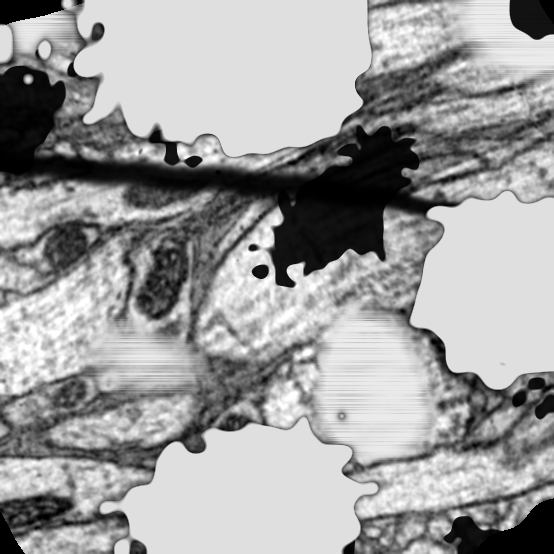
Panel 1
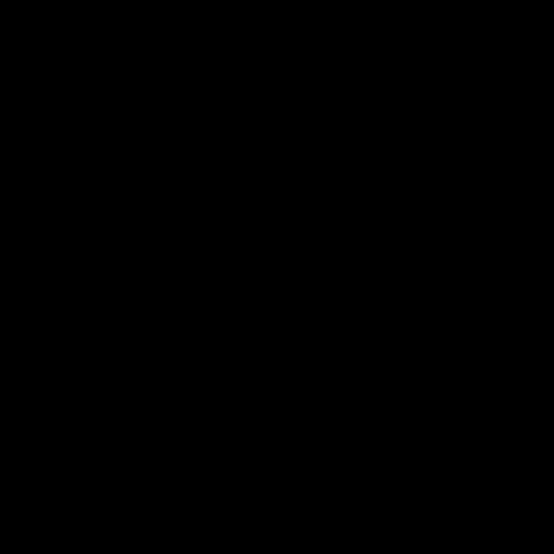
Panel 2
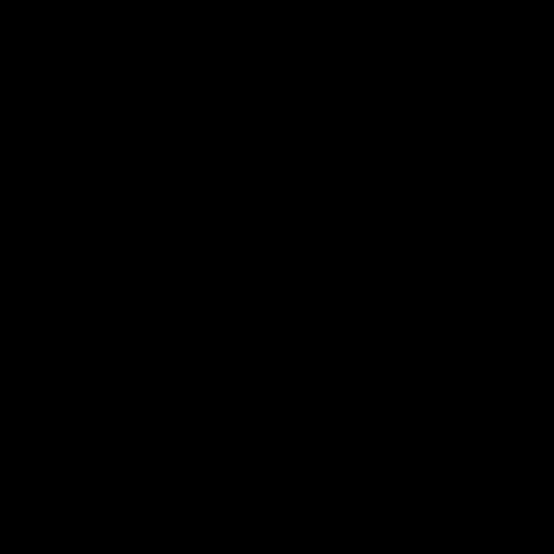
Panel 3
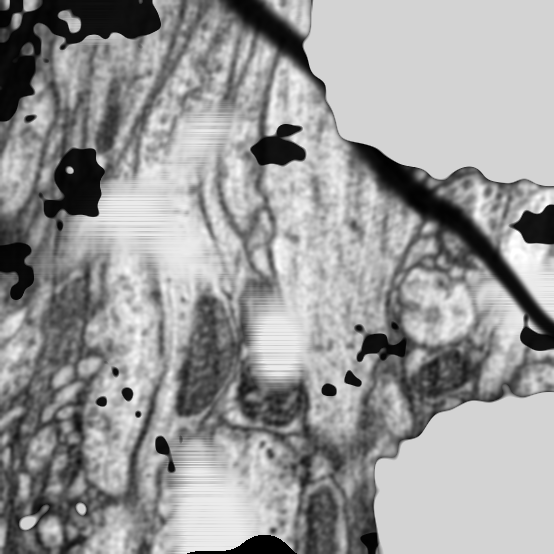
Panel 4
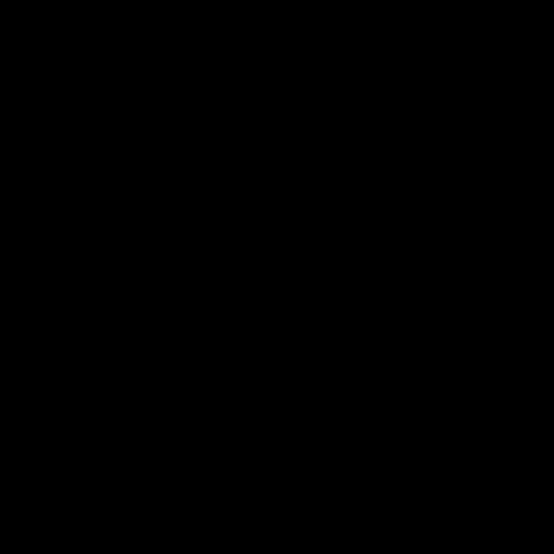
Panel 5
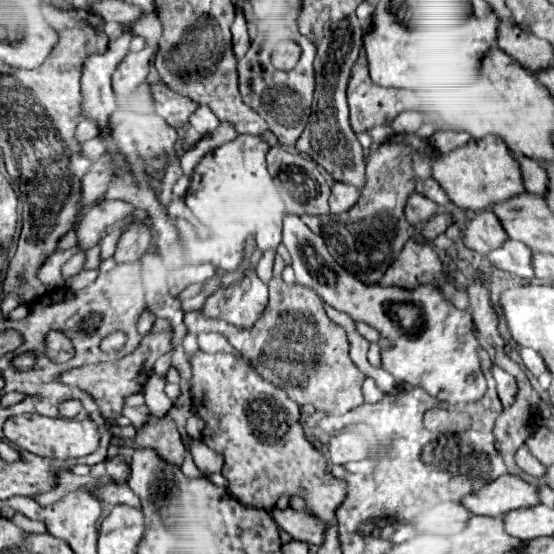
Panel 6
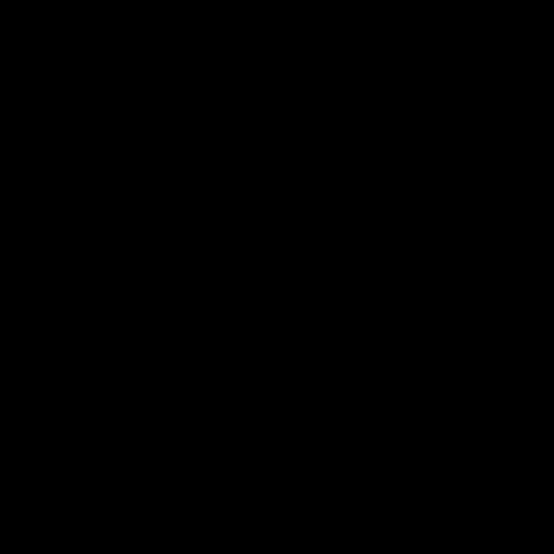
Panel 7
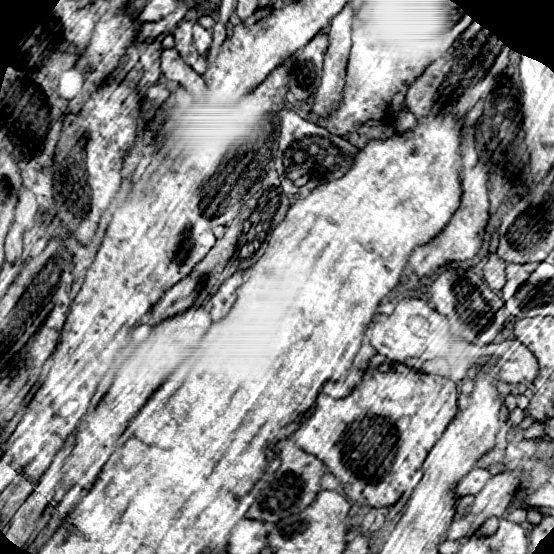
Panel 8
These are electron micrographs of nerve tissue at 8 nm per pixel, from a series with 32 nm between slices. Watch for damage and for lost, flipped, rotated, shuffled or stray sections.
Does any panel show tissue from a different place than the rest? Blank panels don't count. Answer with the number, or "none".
6

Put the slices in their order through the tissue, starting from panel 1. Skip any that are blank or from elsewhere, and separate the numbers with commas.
1, 4, 8

